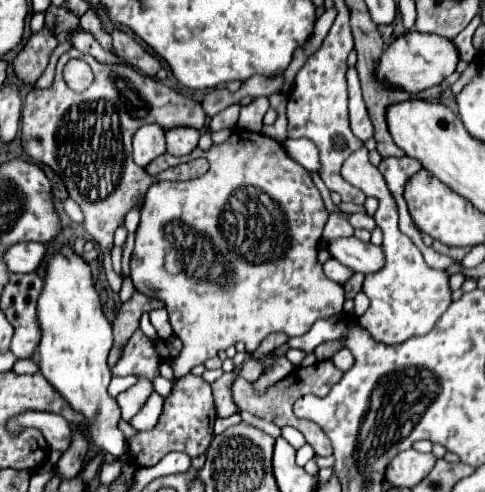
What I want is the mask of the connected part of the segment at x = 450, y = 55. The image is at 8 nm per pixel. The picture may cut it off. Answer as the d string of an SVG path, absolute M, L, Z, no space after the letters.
M409 31L395 39L391 45L385 47L383 57L377 65L379 81L387 81L387 85L395 89L403 89L407 93L419 93L433 85L439 85L445 77L449 77L457 67L457 49L455 45L439 35Z

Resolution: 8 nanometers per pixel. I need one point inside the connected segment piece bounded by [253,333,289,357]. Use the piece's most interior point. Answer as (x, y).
(275, 340)

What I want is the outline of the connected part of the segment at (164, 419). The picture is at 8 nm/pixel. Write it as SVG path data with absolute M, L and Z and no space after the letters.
M187 375L177 381L171 395L165 399L157 427L153 431L137 433L131 439L127 439L127 451L137 467L151 467L171 451L183 451L189 457L203 455L213 439L213 421L215 421L215 405L211 385L205 383L201 377Z

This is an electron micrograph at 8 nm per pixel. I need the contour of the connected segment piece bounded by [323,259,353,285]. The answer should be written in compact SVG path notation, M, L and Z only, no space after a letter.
M329 259L329 261L323 265L323 269L325 269L325 275L327 275L329 279L333 279L333 281L337 281L337 283L341 283L341 285L353 275L351 269L347 269L345 265L341 265L341 263L335 261L335 259Z

